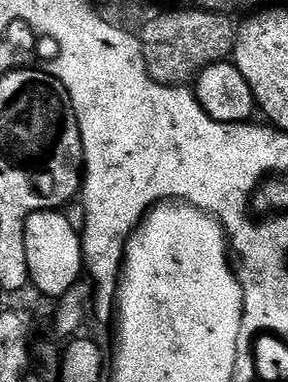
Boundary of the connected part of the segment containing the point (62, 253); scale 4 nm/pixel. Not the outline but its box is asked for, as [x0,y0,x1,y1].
[23,209,83,299]

